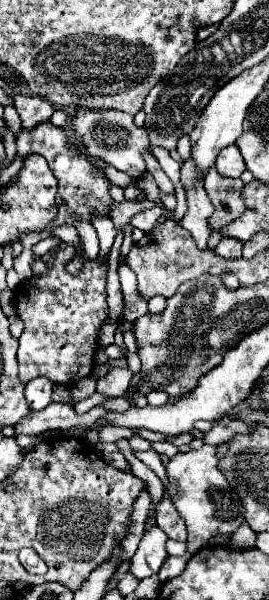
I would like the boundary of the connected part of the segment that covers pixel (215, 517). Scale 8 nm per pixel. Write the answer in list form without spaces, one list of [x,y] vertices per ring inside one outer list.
[[[203,445],[201,449],[191,449],[187,453],[177,453],[171,457],[167,463],[167,475],[169,475],[169,493],[173,497],[173,505],[179,511],[181,519],[187,525],[189,531],[189,553],[185,557],[168,557],[158,572],[158,577],[162,583],[180,575],[187,559],[197,553],[201,547],[207,545],[207,541],[217,535],[233,535],[239,525],[245,521],[245,507],[241,505],[241,499],[225,479],[225,475],[217,467],[217,451],[221,445]]]

